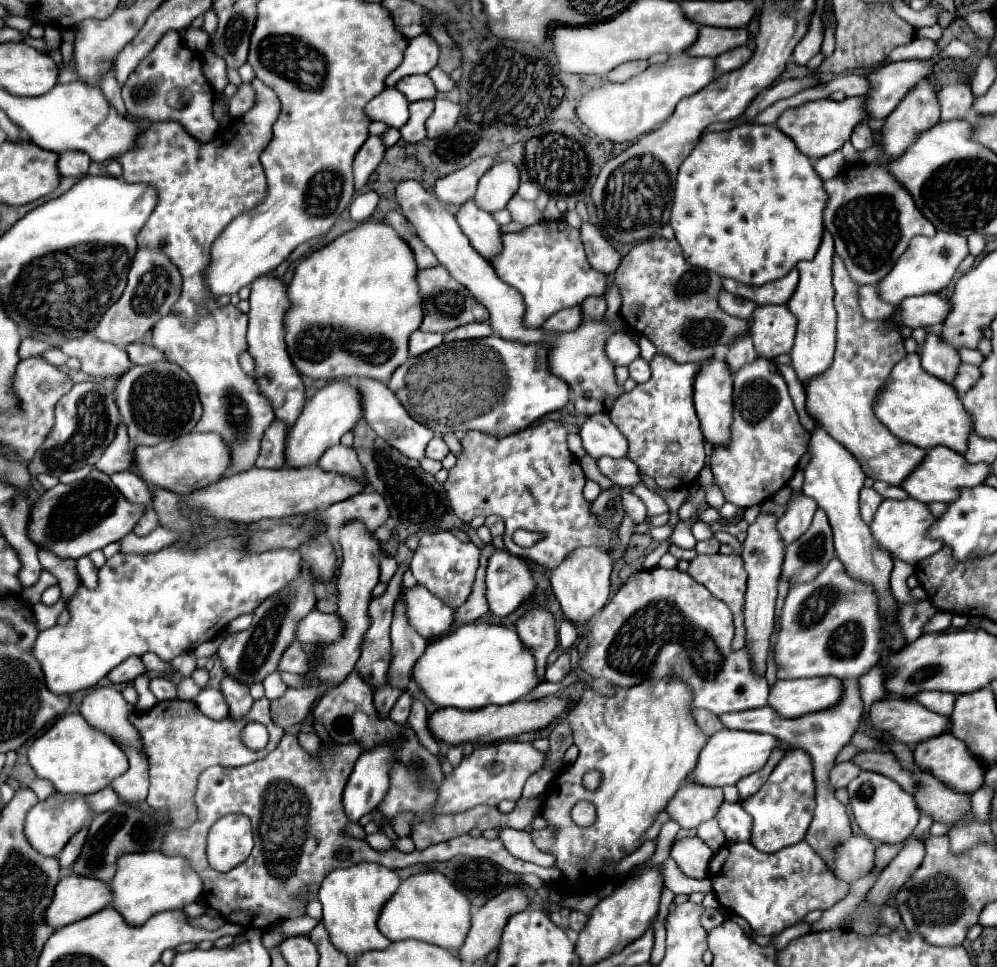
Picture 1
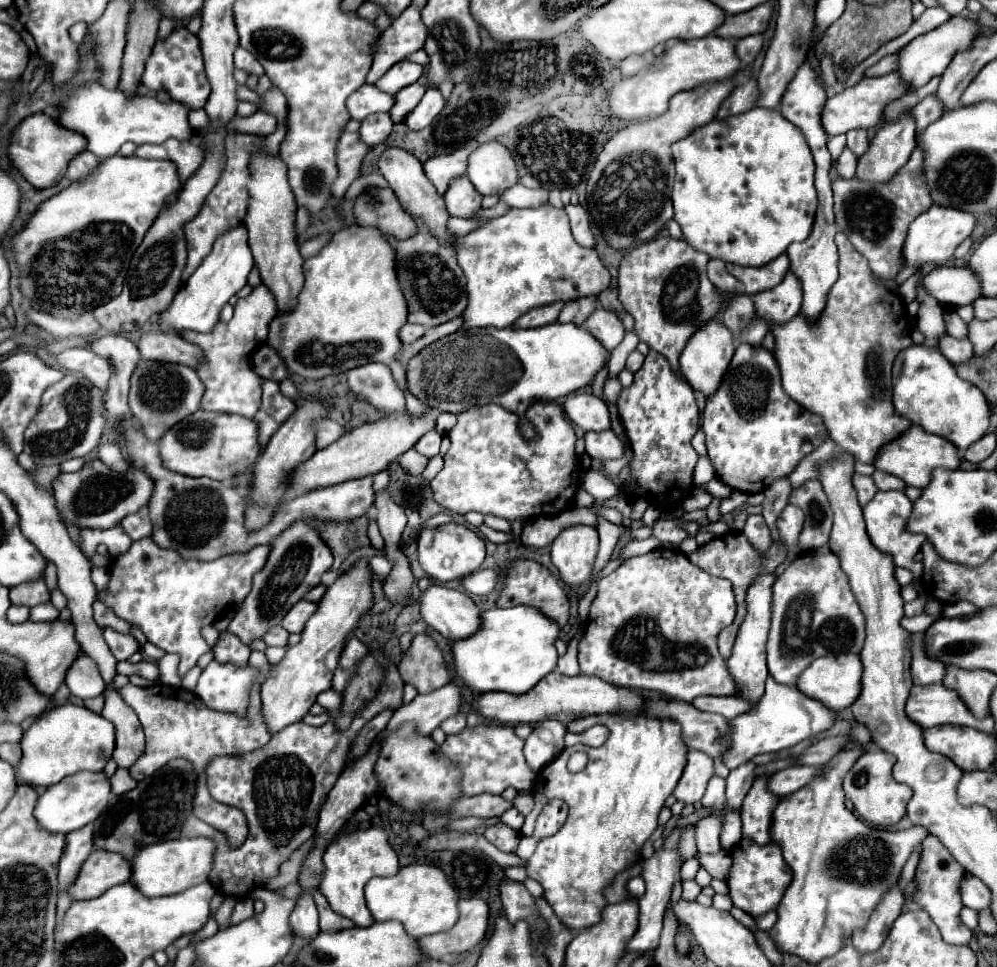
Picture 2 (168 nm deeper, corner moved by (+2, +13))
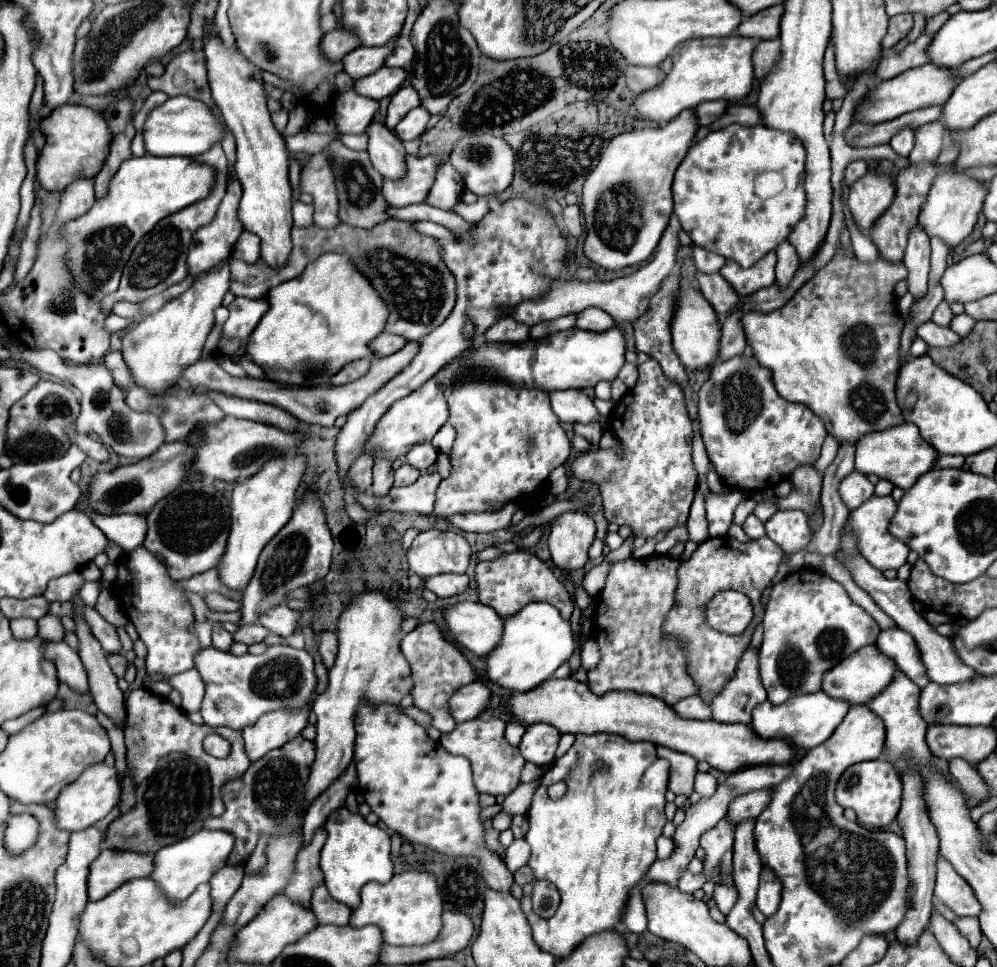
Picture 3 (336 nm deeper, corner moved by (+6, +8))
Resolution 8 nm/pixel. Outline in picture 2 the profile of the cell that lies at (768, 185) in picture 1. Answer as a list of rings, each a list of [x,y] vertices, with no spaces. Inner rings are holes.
[[[755,107],[747,113],[729,119],[713,119],[697,127],[689,137],[673,145],[675,157],[675,185],[673,207],[675,221],[681,225],[685,241],[711,259],[743,267],[763,267],[777,255],[785,253],[795,241],[805,241],[811,233],[817,195],[813,185],[815,163],[805,143],[805,137],[779,111]]]

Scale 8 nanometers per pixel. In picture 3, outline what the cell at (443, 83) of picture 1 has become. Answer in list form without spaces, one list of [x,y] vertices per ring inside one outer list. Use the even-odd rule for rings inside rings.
[[[399,34],[399,38],[395,40],[395,48],[393,52],[385,58],[387,66],[409,66],[413,60],[413,46],[409,42],[407,34]]]

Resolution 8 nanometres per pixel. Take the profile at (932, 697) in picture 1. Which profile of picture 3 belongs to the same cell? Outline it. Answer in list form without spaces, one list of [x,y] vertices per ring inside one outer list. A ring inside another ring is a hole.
[[[889,628],[881,630],[877,638],[877,646],[887,656],[893,656],[897,660],[897,666],[919,686],[925,688],[929,684],[929,678],[925,676],[925,666],[921,664],[915,640],[901,628]]]

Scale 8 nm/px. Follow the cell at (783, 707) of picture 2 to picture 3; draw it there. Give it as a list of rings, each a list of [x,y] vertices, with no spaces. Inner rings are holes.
[[[815,692],[809,696],[795,696],[793,700],[787,700],[781,706],[773,706],[769,704],[769,700],[765,700],[763,704],[755,708],[751,726],[761,738],[781,738],[787,742],[795,742],[795,746],[799,748],[811,750],[823,744],[835,732],[835,728],[841,724],[849,708],[851,704],[847,700],[831,698],[825,692]]]

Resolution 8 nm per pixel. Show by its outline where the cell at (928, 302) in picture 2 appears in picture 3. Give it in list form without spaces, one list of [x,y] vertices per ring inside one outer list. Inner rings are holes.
[[[915,224],[909,230],[909,244],[905,250],[905,266],[909,270],[907,282],[909,282],[909,292],[915,298],[923,298],[927,294],[927,276],[929,276],[929,256],[931,256],[931,246],[929,246],[929,236],[925,230]]]

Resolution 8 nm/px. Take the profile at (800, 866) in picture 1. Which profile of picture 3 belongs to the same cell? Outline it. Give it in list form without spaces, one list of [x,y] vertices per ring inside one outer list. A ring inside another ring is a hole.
[[[767,868],[761,870],[761,884],[757,892],[757,908],[765,916],[773,916],[781,902],[781,882]]]

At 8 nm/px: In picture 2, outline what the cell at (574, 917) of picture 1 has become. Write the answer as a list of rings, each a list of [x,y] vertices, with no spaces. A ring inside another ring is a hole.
[[[645,713],[589,715],[573,719],[567,729],[581,733],[599,723],[609,729],[607,741],[601,747],[575,745],[575,751],[589,755],[583,771],[571,773],[567,769],[567,747],[561,751],[563,757],[553,759],[553,763],[537,775],[533,783],[535,807],[525,817],[521,829],[523,835],[531,835],[537,815],[551,799],[561,799],[569,805],[565,825],[553,837],[537,843],[533,857],[527,861],[527,875],[543,885],[545,899],[553,911],[575,931],[601,919],[599,913],[607,905],[603,889],[617,873],[641,859],[641,847],[657,829],[657,815],[665,799],[673,793],[687,763],[687,745],[681,739],[679,723],[673,719],[657,719]]]

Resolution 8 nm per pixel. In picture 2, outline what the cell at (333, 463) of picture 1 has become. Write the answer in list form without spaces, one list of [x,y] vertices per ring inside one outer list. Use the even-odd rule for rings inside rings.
[[[325,419],[321,421],[321,427],[317,427],[317,447],[327,447],[331,443],[335,443],[339,437],[343,437],[345,429],[341,423],[337,421],[331,421],[331,419]]]

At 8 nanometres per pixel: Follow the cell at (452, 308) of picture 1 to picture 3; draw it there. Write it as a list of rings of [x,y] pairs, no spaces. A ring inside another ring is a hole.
[[[385,220],[371,230],[349,228],[347,224],[339,224],[335,228],[293,228],[293,250],[285,266],[271,268],[265,260],[257,260],[253,264],[243,260],[231,260],[231,282],[229,290],[235,296],[247,298],[265,298],[271,286],[277,286],[285,280],[297,278],[305,266],[317,260],[325,252],[347,254],[357,270],[371,282],[375,292],[387,304],[389,318],[385,322],[385,332],[403,336],[409,342],[419,342],[423,336],[433,332],[443,320],[451,314],[455,306],[455,278],[451,270],[445,266],[441,258],[441,244],[435,238],[417,234],[411,228],[411,222]]]

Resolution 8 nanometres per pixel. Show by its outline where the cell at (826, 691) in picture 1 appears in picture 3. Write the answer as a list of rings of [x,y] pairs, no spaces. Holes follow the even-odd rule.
[[[871,644],[871,646],[855,650],[841,664],[837,664],[837,668],[829,670],[823,680],[823,692],[827,692],[833,698],[849,700],[851,704],[859,704],[859,702],[867,704],[869,700],[873,700],[879,692],[883,692],[893,682],[897,670],[899,668],[897,668],[895,660],[885,656],[875,644]]]

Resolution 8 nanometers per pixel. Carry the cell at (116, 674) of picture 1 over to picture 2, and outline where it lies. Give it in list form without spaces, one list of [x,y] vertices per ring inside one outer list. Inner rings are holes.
[[[105,629],[105,641],[117,661],[127,661],[135,651],[139,651],[139,643],[131,635],[121,635],[113,629]]]

